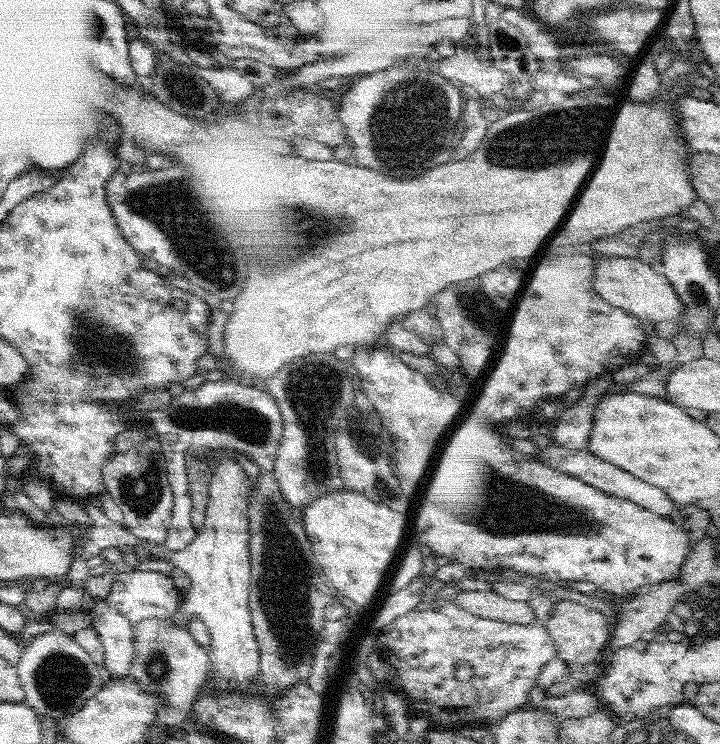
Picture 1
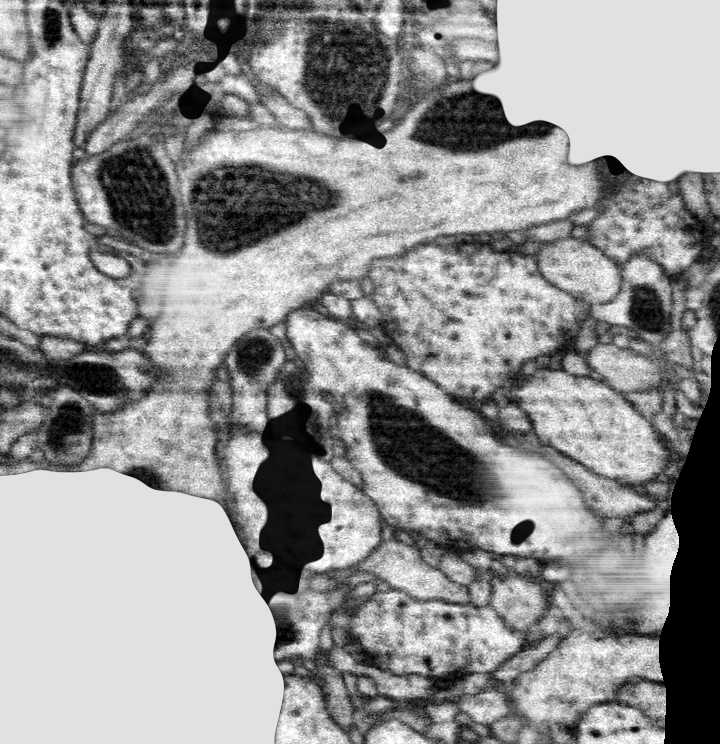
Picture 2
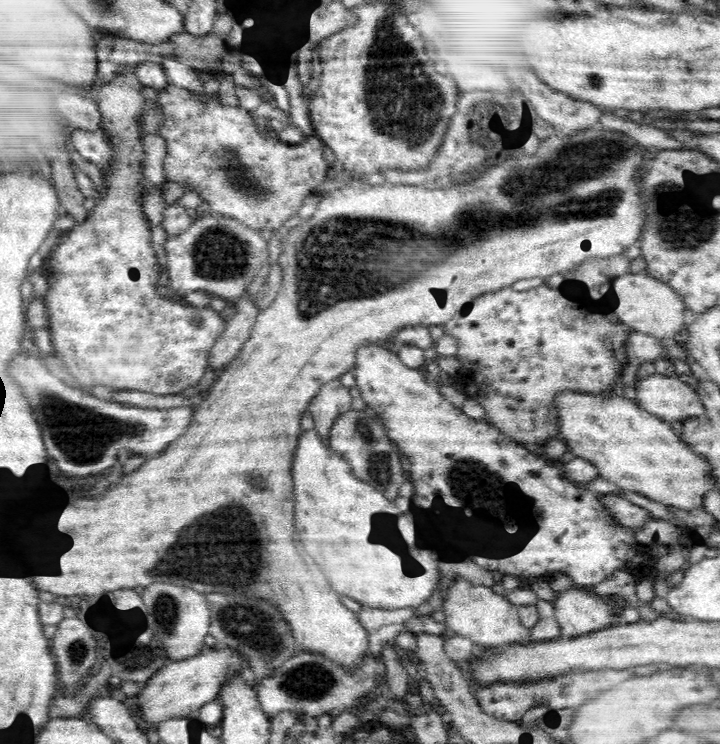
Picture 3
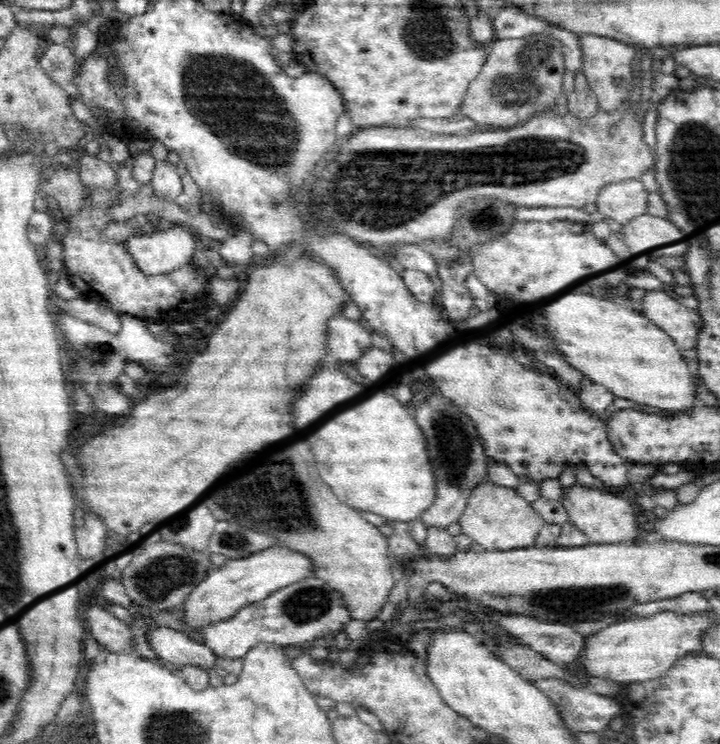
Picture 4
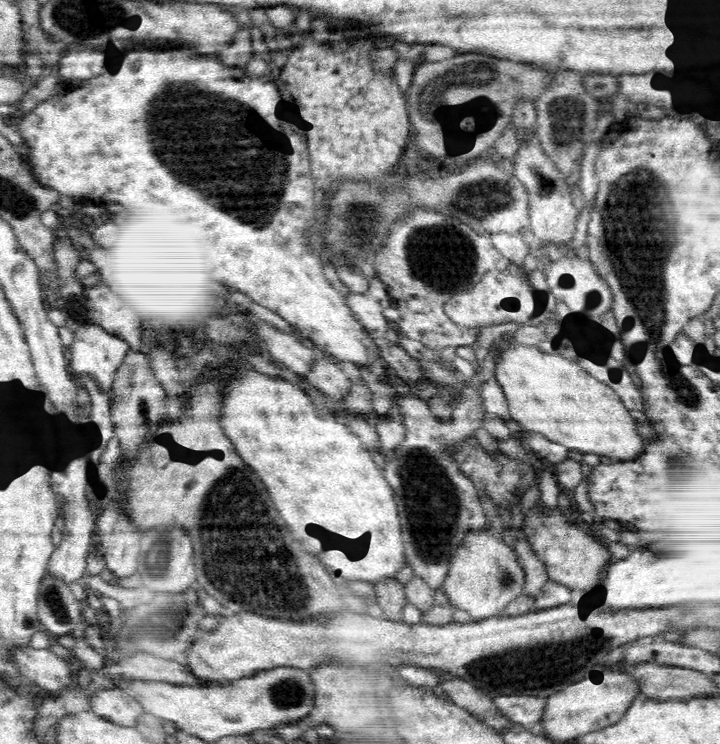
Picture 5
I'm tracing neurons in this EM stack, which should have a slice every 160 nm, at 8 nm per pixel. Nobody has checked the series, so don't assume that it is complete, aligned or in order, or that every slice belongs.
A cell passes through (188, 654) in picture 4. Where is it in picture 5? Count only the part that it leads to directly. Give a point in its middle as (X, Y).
(118, 707)

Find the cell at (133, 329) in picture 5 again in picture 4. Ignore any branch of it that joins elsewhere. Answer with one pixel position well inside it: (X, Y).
(157, 254)

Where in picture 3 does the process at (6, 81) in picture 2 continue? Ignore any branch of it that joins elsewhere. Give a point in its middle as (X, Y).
(82, 113)

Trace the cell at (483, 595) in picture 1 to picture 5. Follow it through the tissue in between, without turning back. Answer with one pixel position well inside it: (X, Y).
(485, 577)

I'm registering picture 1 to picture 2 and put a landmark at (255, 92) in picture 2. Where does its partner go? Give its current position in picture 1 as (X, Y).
(313, 124)

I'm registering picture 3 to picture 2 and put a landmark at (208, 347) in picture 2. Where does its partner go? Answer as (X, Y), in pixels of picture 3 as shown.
(283, 395)

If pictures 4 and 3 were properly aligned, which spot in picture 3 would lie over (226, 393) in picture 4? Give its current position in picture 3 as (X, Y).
(205, 449)

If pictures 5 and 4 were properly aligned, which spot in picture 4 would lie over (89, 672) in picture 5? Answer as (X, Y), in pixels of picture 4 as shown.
(128, 612)

